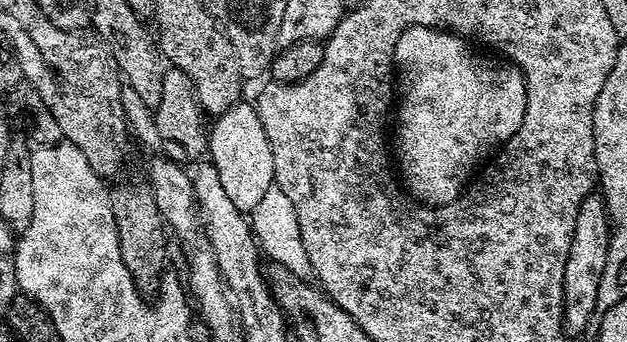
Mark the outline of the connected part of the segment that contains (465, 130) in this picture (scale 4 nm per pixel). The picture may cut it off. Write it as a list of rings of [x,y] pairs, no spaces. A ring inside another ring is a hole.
[[[413,25],[401,33],[394,48],[396,77],[400,85],[402,81],[406,88],[402,93],[402,102],[399,105],[397,102],[396,105],[399,121],[396,169],[401,180],[408,186],[409,196],[427,207],[446,205],[457,199],[471,180],[472,174],[479,168],[478,160],[486,152],[489,154],[509,141],[520,127],[520,119],[524,119],[526,84],[522,72],[512,63],[489,61],[488,58],[473,53],[469,47],[471,48],[456,33]]]

